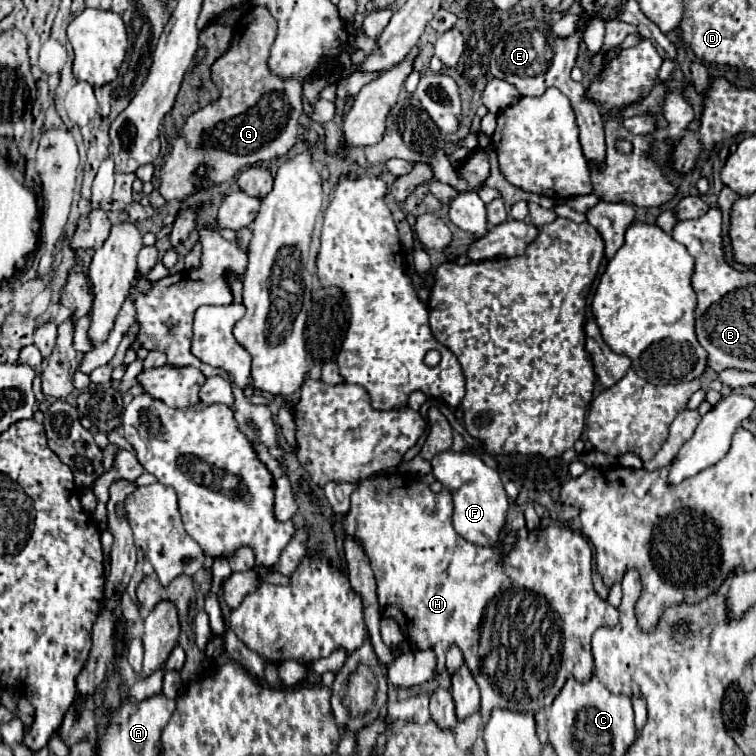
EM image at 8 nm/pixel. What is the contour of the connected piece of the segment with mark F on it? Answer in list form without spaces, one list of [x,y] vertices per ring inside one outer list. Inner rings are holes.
[[[444,451],[432,459],[434,479],[438,479],[454,497],[454,529],[466,541],[484,547],[498,547],[502,529],[506,525],[506,515],[510,509],[508,495],[500,481],[496,469],[488,467],[478,455],[462,451]]]

